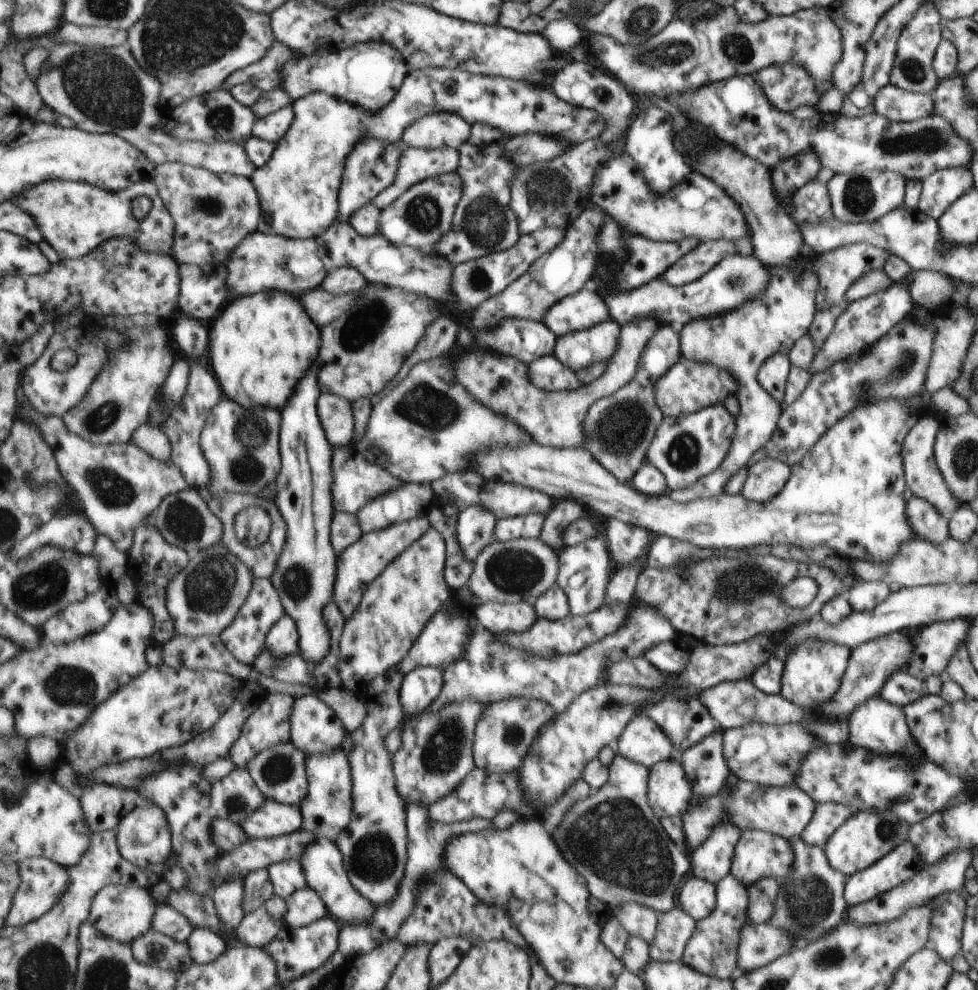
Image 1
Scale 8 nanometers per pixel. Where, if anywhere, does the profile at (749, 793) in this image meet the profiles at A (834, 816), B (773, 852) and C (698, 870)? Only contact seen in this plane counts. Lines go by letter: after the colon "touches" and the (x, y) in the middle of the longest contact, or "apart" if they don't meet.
A: touches (809, 819)
B: touches (765, 831)
C: touches (713, 827)

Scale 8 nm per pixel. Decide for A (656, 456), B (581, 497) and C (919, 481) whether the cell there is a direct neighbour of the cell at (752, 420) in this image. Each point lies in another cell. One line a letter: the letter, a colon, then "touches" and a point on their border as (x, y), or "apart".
A: touches (715, 468)
B: touches (692, 499)
C: apart

